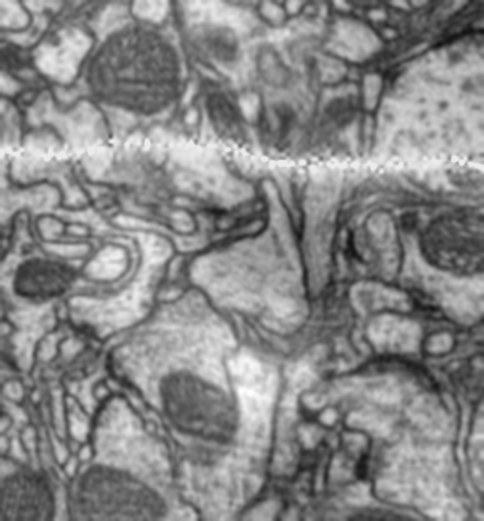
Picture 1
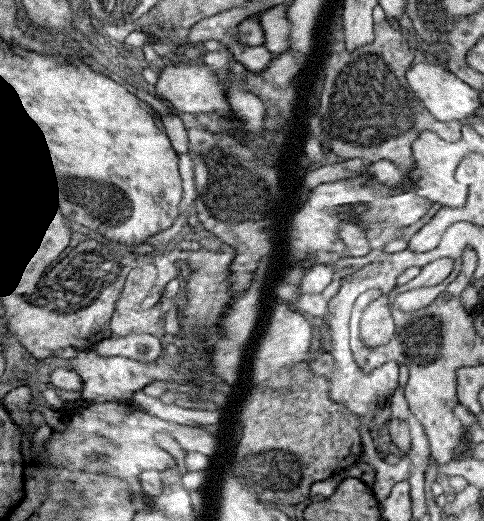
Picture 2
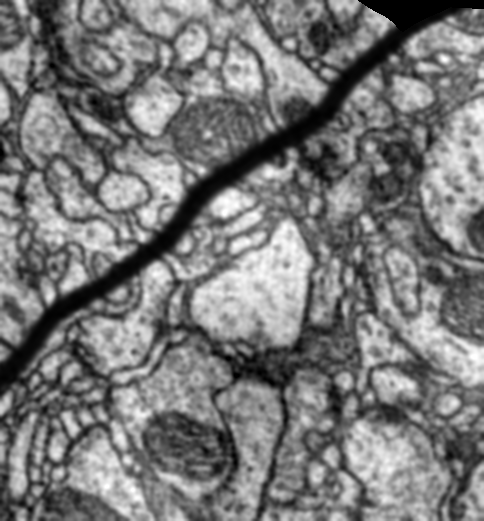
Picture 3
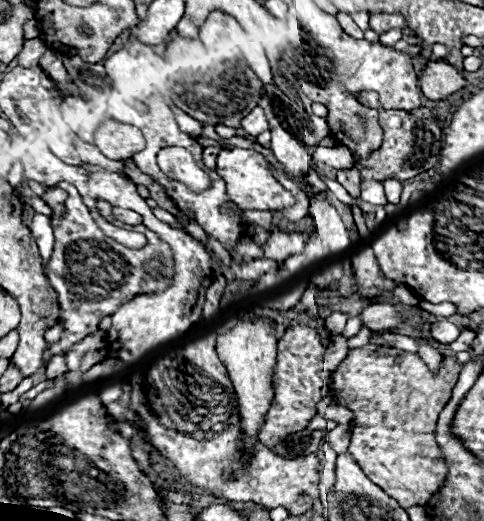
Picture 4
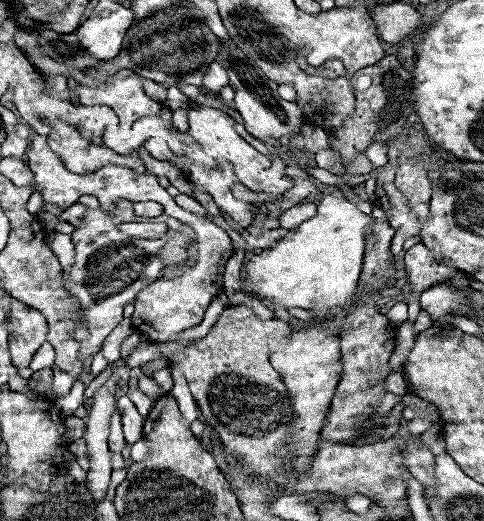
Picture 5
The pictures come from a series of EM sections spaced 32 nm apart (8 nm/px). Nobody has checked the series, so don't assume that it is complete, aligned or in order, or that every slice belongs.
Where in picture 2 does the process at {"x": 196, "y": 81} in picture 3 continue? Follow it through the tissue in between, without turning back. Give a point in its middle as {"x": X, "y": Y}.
{"x": 367, "y": 100}

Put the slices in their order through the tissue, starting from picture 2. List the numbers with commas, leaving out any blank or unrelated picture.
2, 1, 3, 5, 4

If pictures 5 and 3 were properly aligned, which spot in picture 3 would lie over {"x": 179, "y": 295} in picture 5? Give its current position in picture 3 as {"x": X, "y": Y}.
{"x": 123, "y": 333}

